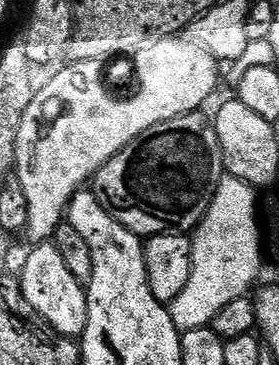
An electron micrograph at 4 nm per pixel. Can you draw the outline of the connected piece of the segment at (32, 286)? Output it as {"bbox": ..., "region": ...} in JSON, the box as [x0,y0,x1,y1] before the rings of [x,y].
{"bbox":[20,242,88,338],"region":[[[40,242],[24,260],[24,269],[20,272],[20,288],[24,291],[24,300],[49,324],[55,335],[69,338],[83,337],[88,317],[88,294],[85,285],[62,262],[55,243]]]}

